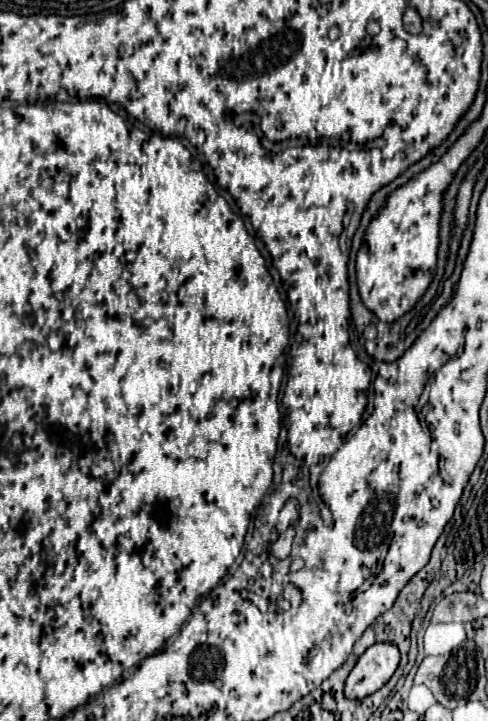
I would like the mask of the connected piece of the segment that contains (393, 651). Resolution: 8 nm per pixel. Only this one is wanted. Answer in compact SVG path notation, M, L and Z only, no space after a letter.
M374 644L358 658L356 666L352 668L345 682L345 696L360 700L364 696L374 694L392 678L398 662L398 648L392 648L392 644Z

